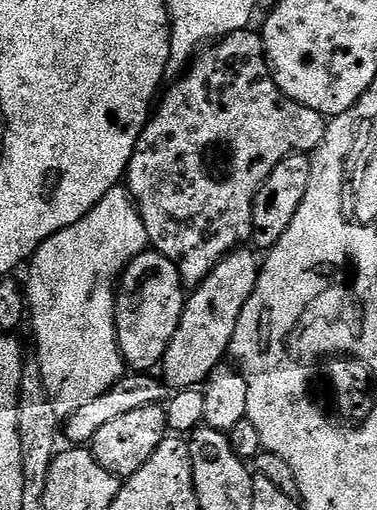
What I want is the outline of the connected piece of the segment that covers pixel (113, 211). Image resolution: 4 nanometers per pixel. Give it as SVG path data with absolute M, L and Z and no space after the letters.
M124 185L110 189L110 193L98 201L96 208L76 223L75 230L80 231L80 246L74 245L72 234L62 231L54 233L40 250L33 253L26 278L30 327L32 323L32 331L36 334L35 358L40 364L40 376L44 378L48 396L61 417L72 415L74 409L82 409L82 405L90 405L94 397L102 397L102 393L109 391L126 374L126 364L120 356L118 337L114 333L117 292L114 283L112 287L108 279L115 275L116 278L123 276L125 267L150 247L146 225L136 207L136 200Z

